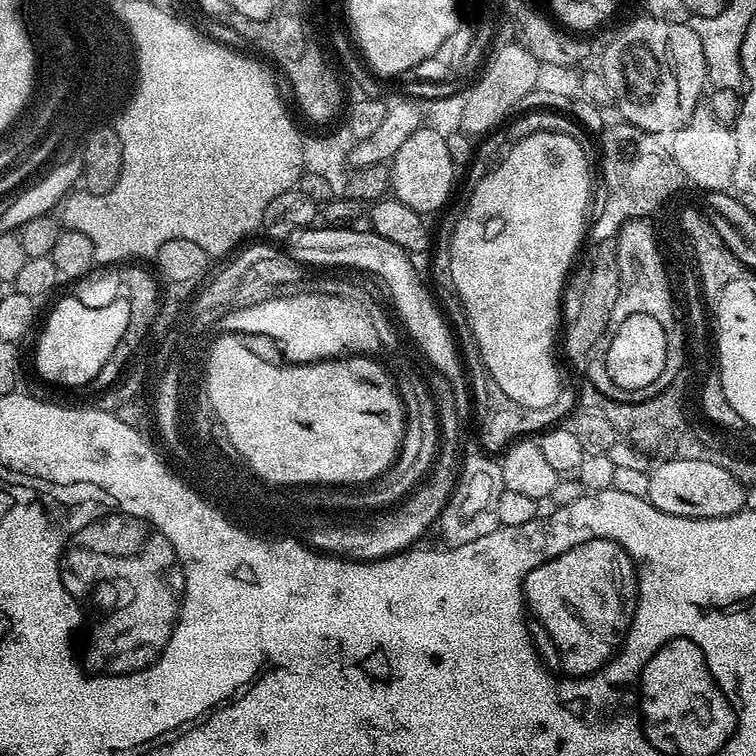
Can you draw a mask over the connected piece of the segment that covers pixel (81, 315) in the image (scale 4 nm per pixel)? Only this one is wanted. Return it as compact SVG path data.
M75 298L60 300L56 309L48 316L44 324L44 333L36 344L36 368L48 380L53 380L53 385L74 384L84 386L87 380L92 380L108 364L108 359L116 352L116 347L121 347L127 334L127 324L130 322L131 306L124 298L116 299L110 306L89 307Z

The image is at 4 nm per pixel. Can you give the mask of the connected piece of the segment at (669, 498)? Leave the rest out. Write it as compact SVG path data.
M705 458L703 460L665 460L657 463L656 469L650 472L650 490L647 499L655 508L666 514L685 516L691 520L713 520L723 516L732 516L736 512L745 511L744 494L746 488L740 484L738 478L730 474L717 463L715 459Z

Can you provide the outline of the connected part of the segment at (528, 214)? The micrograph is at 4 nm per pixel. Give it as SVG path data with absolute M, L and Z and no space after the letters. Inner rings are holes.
M539 132L534 134L530 138L526 138L522 142L518 142L510 150L510 154L494 169L490 174L486 174L486 178L482 178L482 182L478 182L471 189L472 193L468 196L468 205L463 205L460 221L456 223L456 229L454 230L454 238L452 239L452 257L450 258L450 270L448 271L450 277L451 287L456 287L456 292L460 295L460 300L464 303L464 312L468 315L468 324L472 327L472 336L476 339L476 348L480 351L480 356L484 359L485 373L489 377L492 377L494 382L498 384L505 391L508 398L512 399L515 403L520 403L522 407L546 407L550 406L556 398L562 387L562 380L560 380L560 372L556 369L556 360L552 357L552 347L558 344L558 336L556 340L556 323L558 325L562 320L562 293L565 290L566 277L569 275L570 269L573 267L574 261L577 259L578 253L576 251L580 248L580 239L584 236L584 215L588 212L588 191L592 188L592 180L588 177L588 156L584 153L585 145L579 140L575 140L573 136L567 136L566 134L558 134L557 132Z

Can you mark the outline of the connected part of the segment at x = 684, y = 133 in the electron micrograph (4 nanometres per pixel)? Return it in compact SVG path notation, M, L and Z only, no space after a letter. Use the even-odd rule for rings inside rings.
M706 102L696 105L694 114L678 129L671 133L670 151L674 162L684 175L685 181L690 185L697 184L698 187L704 188L705 193L710 192L728 192L732 188L732 179L734 178L734 166L738 166L738 142L736 141L735 131L729 125L718 122Z

